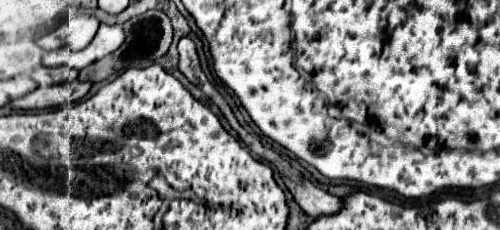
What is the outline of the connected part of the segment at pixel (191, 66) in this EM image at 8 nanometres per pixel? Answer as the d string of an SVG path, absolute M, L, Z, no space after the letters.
M183 37L179 41L179 71L197 87L201 87L203 81L209 81L207 75L201 71L195 43L189 37Z

